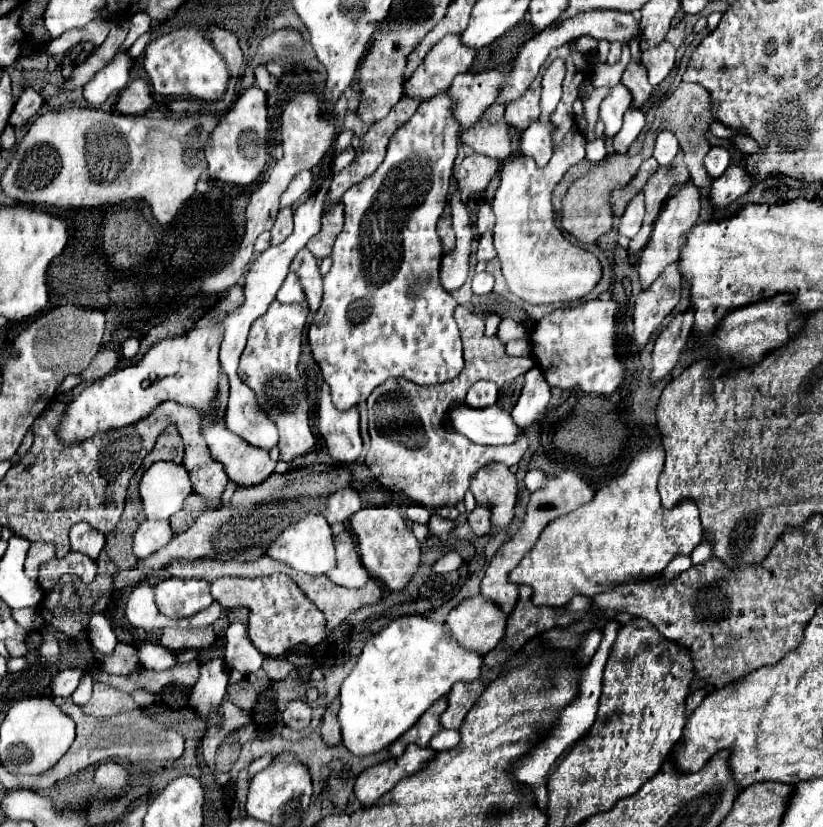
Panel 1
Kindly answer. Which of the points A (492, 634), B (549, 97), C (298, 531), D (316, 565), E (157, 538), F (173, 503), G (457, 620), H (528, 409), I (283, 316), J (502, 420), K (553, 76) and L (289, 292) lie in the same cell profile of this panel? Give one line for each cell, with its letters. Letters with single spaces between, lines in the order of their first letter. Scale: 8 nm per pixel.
A G
B K
C D
E
F
H
I
J
L

